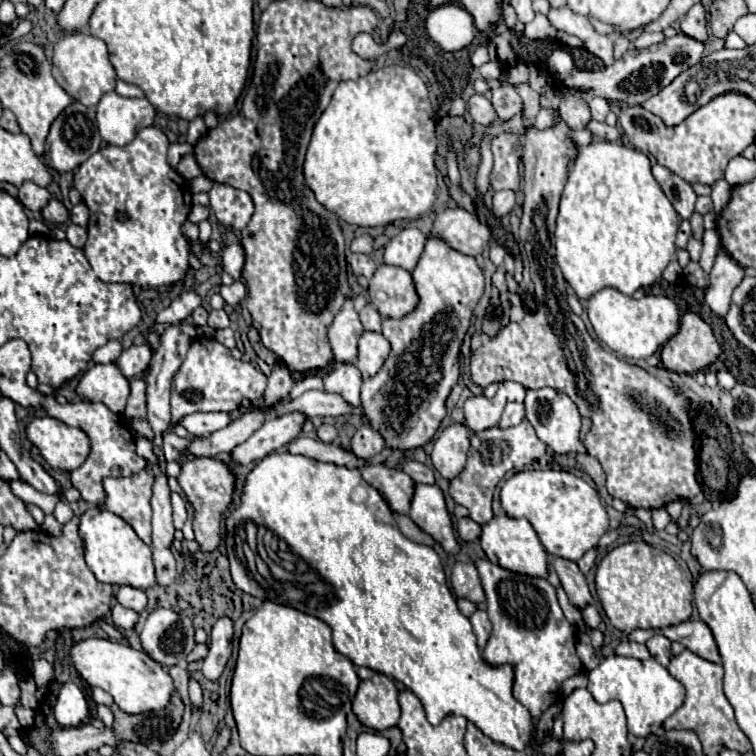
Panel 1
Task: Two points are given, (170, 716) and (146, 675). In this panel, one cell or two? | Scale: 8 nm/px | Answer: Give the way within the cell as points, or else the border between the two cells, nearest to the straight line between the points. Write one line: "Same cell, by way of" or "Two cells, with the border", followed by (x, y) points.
Two cells, with the border (114, 703), (128, 714), (136, 715), (159, 712), (164, 710), (170, 703), (171, 697), (176, 691)

